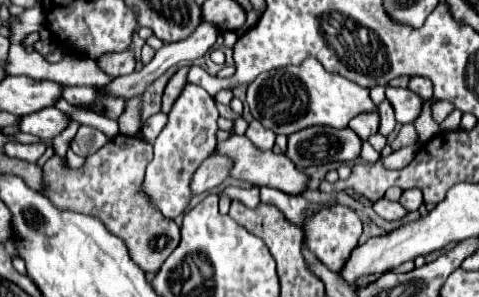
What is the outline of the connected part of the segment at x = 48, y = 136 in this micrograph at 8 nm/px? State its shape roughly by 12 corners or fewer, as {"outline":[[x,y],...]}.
{"outline":[[49,106],[21,116],[17,128],[49,142],[69,124]]}

